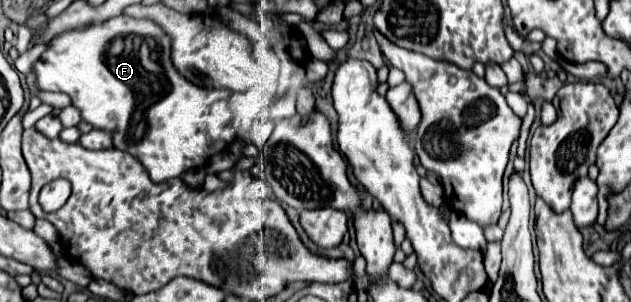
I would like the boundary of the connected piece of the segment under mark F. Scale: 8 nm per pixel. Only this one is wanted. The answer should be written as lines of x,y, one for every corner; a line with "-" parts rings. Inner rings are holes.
117,16
103,24
93,24
83,30
67,30
53,38
47,52
35,62
37,88
49,92
65,92
71,96
71,104
81,112
81,118
93,128
109,130
113,134
113,146
135,156
151,180
163,182
177,178
179,174
197,168
195,158
209,158
215,154
213,136
231,136
231,110
227,106
229,90
207,90
187,82
171,64
171,40
151,20
129,20
129,16

